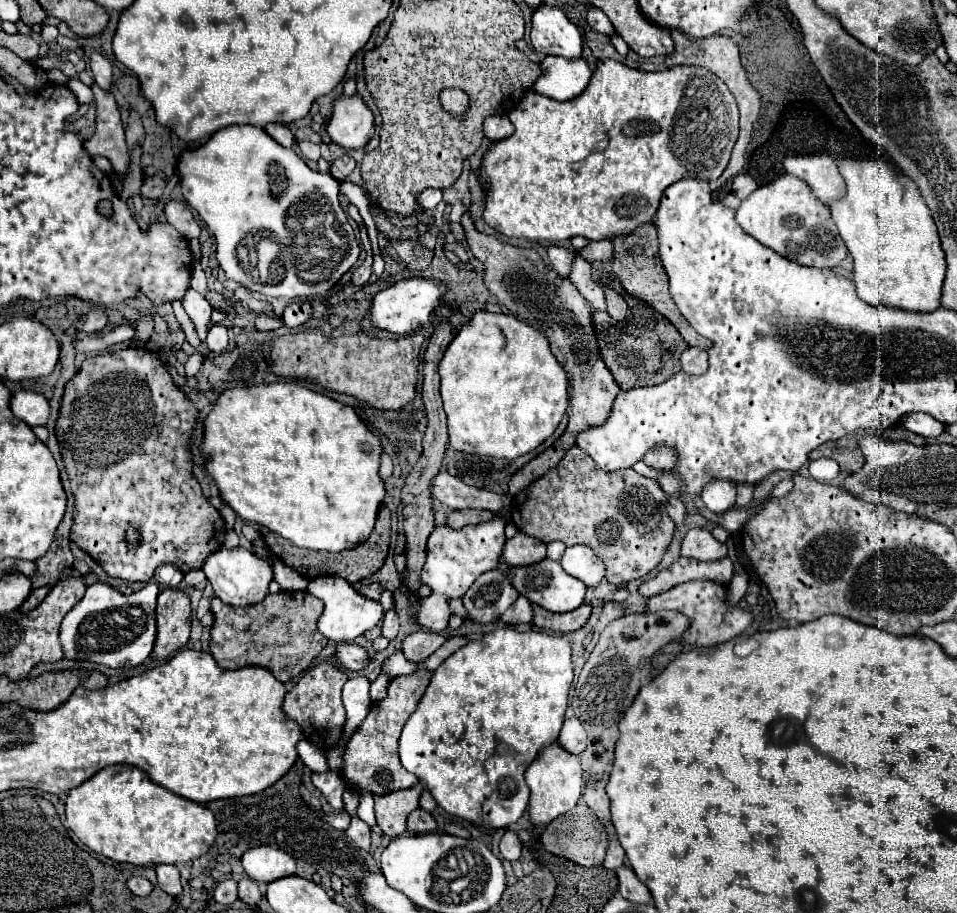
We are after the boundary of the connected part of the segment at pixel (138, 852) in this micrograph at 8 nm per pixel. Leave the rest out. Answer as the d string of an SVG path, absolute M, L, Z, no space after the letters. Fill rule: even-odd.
M123 764L107 766L73 788L67 796L65 812L69 828L93 852L133 866L191 862L207 854L217 836L209 808L183 800L153 784L143 770Z

